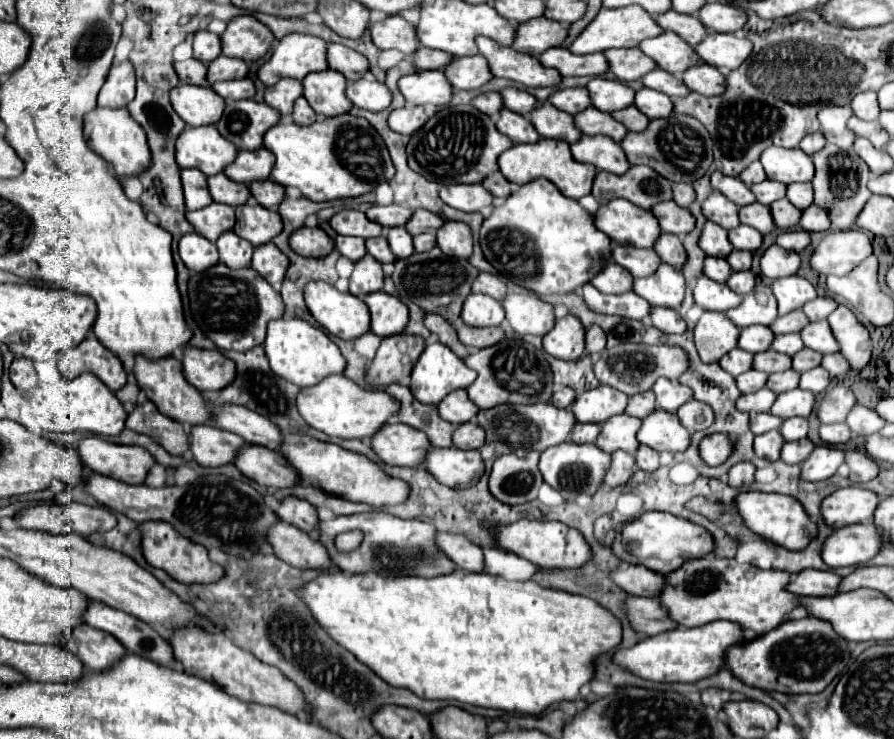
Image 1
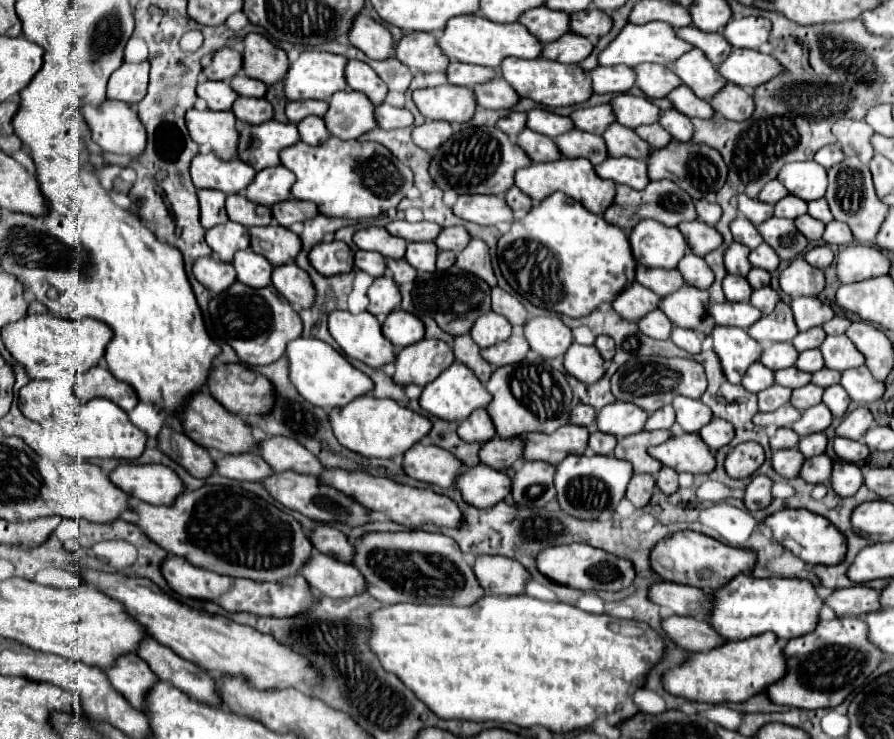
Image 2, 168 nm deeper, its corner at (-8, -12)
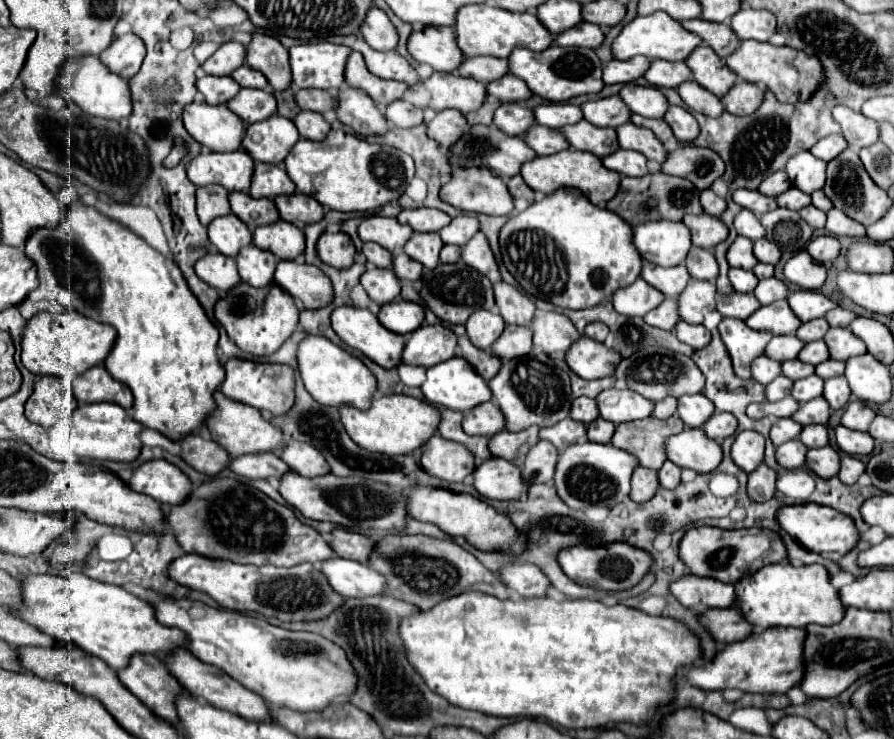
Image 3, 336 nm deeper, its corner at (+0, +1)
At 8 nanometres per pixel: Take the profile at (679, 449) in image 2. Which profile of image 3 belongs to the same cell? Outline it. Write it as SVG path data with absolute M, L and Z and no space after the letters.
M685 427L683 433L669 437L667 457L683 469L711 473L723 461L723 451L719 443L705 435L705 431Z

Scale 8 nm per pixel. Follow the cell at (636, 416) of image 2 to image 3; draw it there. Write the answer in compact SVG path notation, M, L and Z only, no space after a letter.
M607 389L597 397L599 403L599 413L603 419L619 425L625 421L635 421L635 419L645 419L653 413L653 401L641 397L639 393L625 389Z

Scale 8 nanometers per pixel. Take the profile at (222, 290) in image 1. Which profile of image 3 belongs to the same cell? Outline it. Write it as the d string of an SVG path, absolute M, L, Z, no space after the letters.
M239 283L235 289L221 295L221 301L215 305L215 319L225 327L229 339L241 351L263 357L275 353L293 335L299 323L299 309L295 299L279 285L253 289L251 285Z

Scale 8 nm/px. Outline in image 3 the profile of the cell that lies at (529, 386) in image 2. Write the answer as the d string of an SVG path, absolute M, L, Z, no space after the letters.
M533 349L525 357L503 361L501 371L489 381L493 399L507 417L509 431L523 431L531 425L551 427L563 421L571 409L571 383L569 373L549 359L541 349Z

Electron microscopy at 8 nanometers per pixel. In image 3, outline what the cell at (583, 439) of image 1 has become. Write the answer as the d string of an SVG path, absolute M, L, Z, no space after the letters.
M597 417L593 423L587 425L587 439L593 443L609 443L615 433L615 423Z

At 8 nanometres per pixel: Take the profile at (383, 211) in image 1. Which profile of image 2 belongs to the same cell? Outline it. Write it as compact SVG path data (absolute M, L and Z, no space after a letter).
M393 220L385 228L387 228L389 234L399 236L399 238L403 238L407 242L433 240L439 234L439 230L441 230L441 226L437 226L433 222L425 222L425 220L423 222L417 222L417 224L411 224L407 220Z

